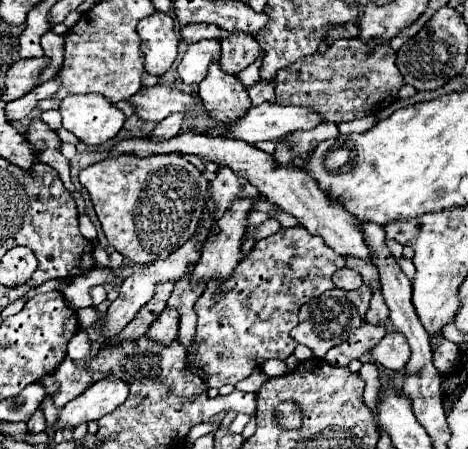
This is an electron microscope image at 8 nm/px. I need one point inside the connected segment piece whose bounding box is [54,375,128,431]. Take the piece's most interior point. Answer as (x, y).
(103, 397)

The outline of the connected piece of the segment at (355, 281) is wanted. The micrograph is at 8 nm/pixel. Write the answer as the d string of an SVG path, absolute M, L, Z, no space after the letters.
M344 267L344 269L336 271L336 275L332 275L332 283L334 283L334 287L338 287L338 289L352 291L352 289L356 289L356 287L362 285L362 277L360 277L354 269Z

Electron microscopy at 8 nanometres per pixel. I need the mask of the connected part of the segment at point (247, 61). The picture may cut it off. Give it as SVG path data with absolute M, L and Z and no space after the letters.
M230 33L228 39L222 41L222 57L220 69L228 75L238 75L242 69L252 65L260 55L260 45L252 35Z

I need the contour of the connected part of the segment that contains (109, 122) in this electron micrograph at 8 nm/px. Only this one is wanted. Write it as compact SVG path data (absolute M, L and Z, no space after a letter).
M96 93L68 95L60 103L60 113L62 127L88 145L102 145L116 137L126 119L120 109Z

